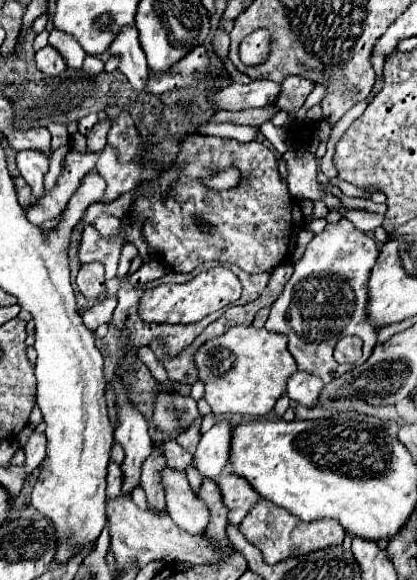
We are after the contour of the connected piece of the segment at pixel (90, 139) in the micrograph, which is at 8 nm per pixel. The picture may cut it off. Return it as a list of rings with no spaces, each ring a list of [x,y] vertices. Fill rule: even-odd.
[[[101,121],[97,123],[85,137],[87,137],[87,151],[95,153],[101,151],[107,143],[107,131],[109,131],[109,121]]]

